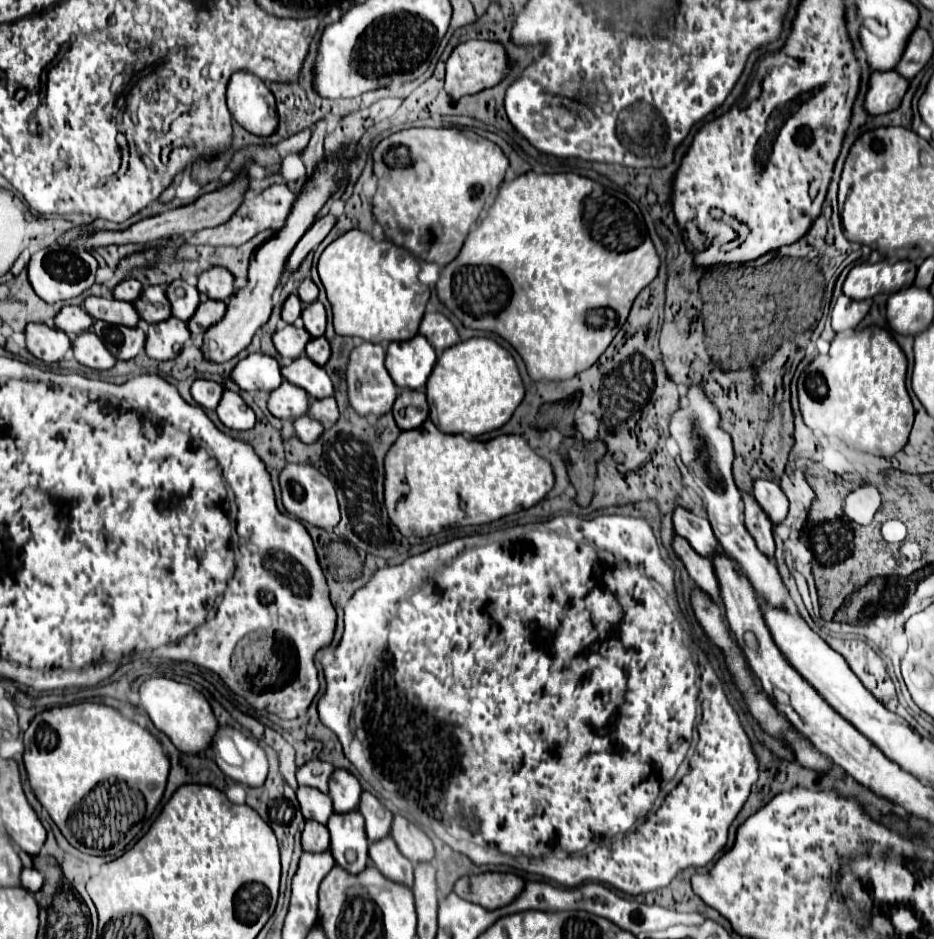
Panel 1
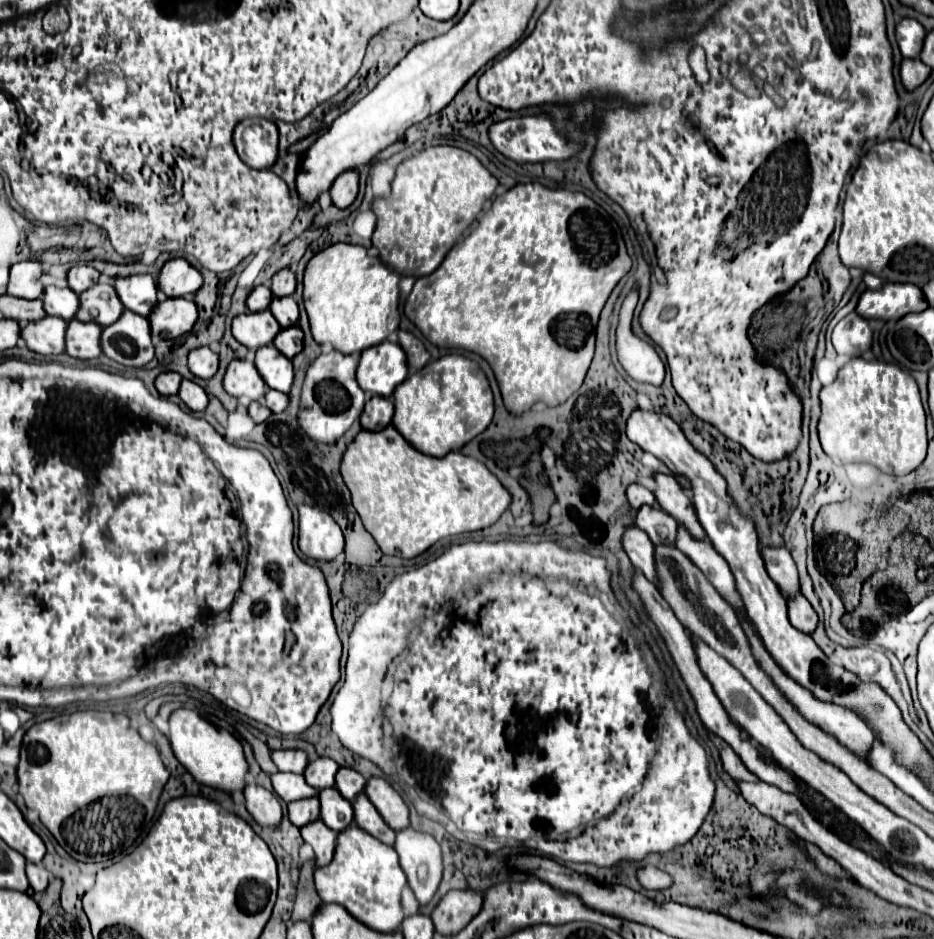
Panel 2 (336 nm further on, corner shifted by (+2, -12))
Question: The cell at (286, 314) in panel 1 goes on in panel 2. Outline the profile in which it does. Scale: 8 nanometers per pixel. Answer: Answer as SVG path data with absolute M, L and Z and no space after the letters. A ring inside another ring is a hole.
M258 285L250 291L250 295L246 299L246 307L248 307L248 311L264 311L264 309L268 309L270 301L272 301L272 291L264 285Z

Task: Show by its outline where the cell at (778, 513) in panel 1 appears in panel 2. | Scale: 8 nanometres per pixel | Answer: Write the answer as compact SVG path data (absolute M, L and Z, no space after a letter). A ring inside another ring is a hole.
M762 549L766 571L772 577L772 581L778 585L782 595L786 599L794 599L800 593L800 581L798 581L798 569L788 553L788 549Z

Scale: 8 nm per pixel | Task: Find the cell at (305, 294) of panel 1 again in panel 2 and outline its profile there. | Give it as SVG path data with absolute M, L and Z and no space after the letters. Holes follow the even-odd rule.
M280 269L274 277L272 277L272 293L276 297L286 297L286 295L292 295L294 289L296 289L296 279L294 279L294 273L290 269Z

